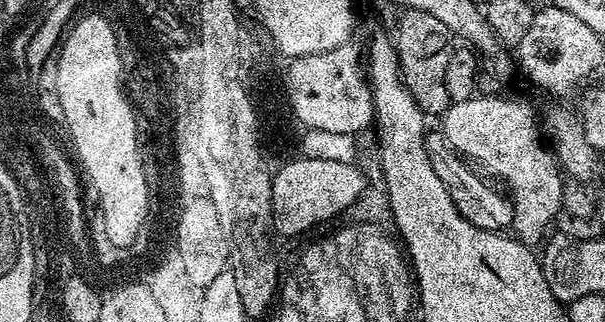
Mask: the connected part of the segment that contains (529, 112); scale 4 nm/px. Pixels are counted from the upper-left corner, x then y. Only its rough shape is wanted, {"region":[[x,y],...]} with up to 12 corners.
{"region":[[476,95],[441,130],[511,188],[510,228],[535,247],[565,174],[534,107]]}

